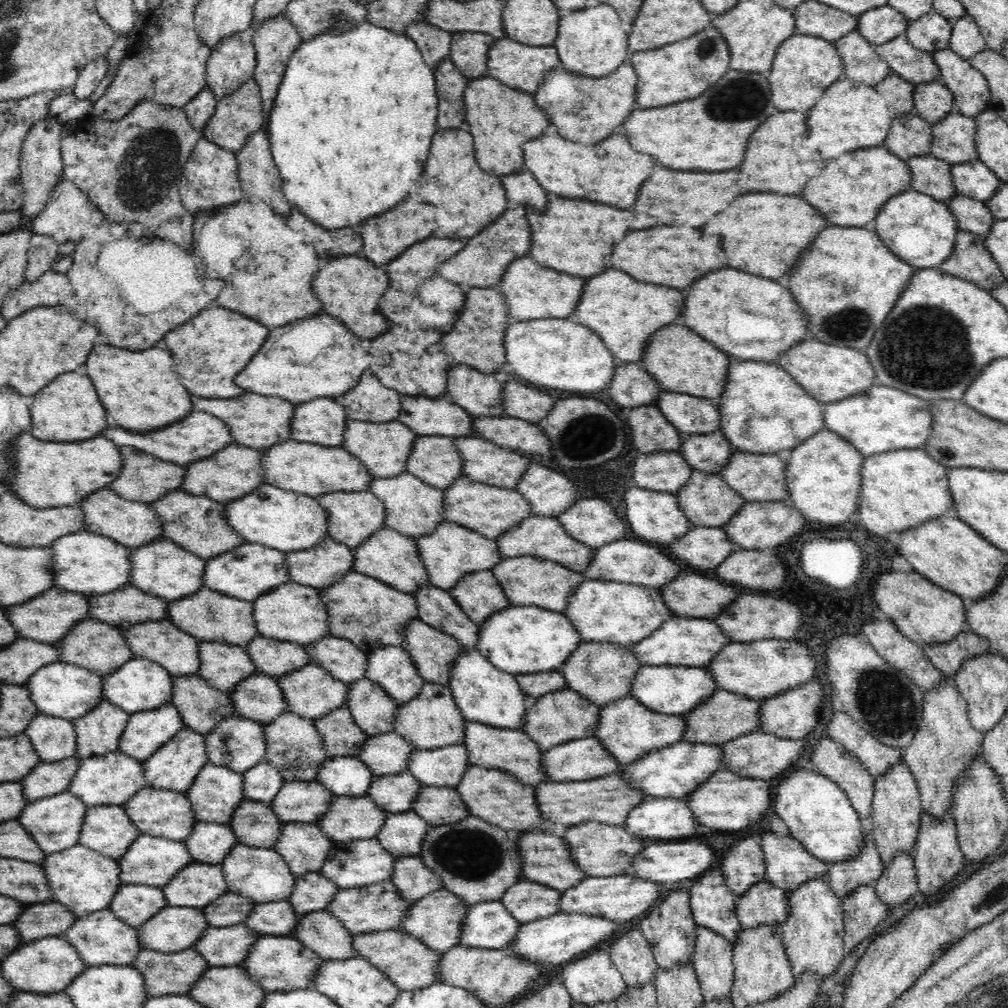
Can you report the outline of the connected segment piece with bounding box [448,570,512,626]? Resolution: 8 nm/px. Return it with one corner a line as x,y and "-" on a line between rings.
491,570
466,574
462,580
458,580
458,586
450,588
448,592
462,607
462,612
478,626
482,626
493,612
512,606

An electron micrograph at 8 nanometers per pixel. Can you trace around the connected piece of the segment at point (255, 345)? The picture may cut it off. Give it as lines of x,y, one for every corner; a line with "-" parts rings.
210,306
186,324
170,330
162,342
174,356
174,372
180,374
180,382
188,388
198,386
198,390
188,390
190,394
207,399
233,399
248,393
234,384
234,377
256,356
266,336
268,330
262,324
240,316
238,312

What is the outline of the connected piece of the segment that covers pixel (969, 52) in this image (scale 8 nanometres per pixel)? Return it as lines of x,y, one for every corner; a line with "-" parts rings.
966,13
952,22
949,47
966,60
987,48
980,27
973,16

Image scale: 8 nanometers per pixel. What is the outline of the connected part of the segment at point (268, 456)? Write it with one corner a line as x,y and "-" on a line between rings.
290,439
260,451
264,482
298,494
315,497
334,491
367,491
369,482
374,478
357,458
342,447
303,443

